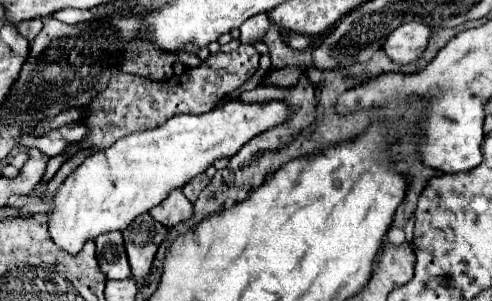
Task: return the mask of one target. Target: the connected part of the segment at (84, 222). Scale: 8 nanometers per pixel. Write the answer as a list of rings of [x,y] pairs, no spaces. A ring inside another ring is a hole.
[[[236,100],[236,102],[224,102],[224,106],[216,106],[206,114],[198,114],[198,116],[180,114],[154,130],[134,132],[116,140],[110,148],[98,150],[96,154],[86,158],[76,170],[68,174],[68,178],[54,192],[54,196],[48,202],[50,212],[46,214],[50,238],[58,248],[66,250],[68,254],[78,254],[88,240],[94,240],[96,236],[112,230],[128,228],[128,224],[136,216],[160,204],[172,188],[182,188],[196,174],[204,172],[216,158],[234,156],[250,138],[254,138],[256,134],[268,128],[274,128],[276,124],[280,124],[280,120],[284,120],[284,116],[288,116],[288,110],[280,100],[268,102],[264,106],[242,104],[240,100]]]

